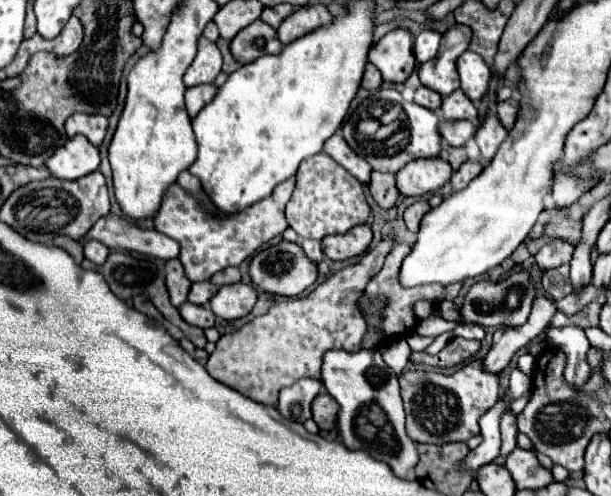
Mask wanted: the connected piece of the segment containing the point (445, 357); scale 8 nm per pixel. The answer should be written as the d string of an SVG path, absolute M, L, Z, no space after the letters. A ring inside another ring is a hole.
M453 337L445 349L439 355L425 355L425 353L411 353L411 361L413 363L425 363L425 365L433 365L433 367L455 367L463 361L467 361L469 357L473 357L479 351L481 343L479 341L469 341L469 339L461 339L461 337Z

